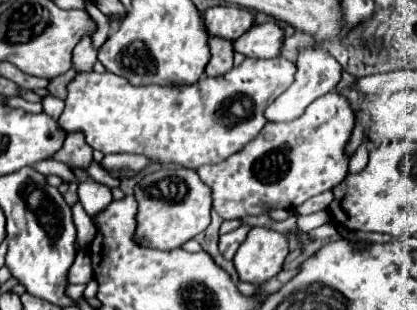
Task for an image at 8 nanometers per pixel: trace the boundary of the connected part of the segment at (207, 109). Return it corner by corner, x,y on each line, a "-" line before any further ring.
279,56
279,58
273,58
273,60
245,58
245,60
241,62
241,66
235,66
235,68
229,70
227,74
216,78
203,76
199,79
197,84
189,84
189,86
159,86
159,84
131,86
125,78
121,78
121,76
117,76
117,74
111,74
111,72
103,72
103,74
97,74
97,72
93,72
93,74
77,74
75,80
69,84
69,96
67,96
67,100
65,100
65,110
61,112
61,116
59,116
57,122
59,122
61,128
63,128
65,132
69,132
69,134
71,134
71,132
83,132
85,142
87,142
93,150
101,150
103,154
113,154
113,152
145,154
145,156
149,156
151,160
157,160
157,162
161,162
161,164
177,164
177,166
185,166
185,168
197,170
197,168
203,166
203,164
217,164
217,162
229,158
231,154
239,152
251,138
255,138
255,136
261,132
261,128
265,126
265,116
263,116
265,108
267,108
269,104
273,104
273,102
277,100
277,96
281,96
281,94
291,86
293,76
295,76
295,70
297,70
295,62
289,62
289,60
285,60
283,56

